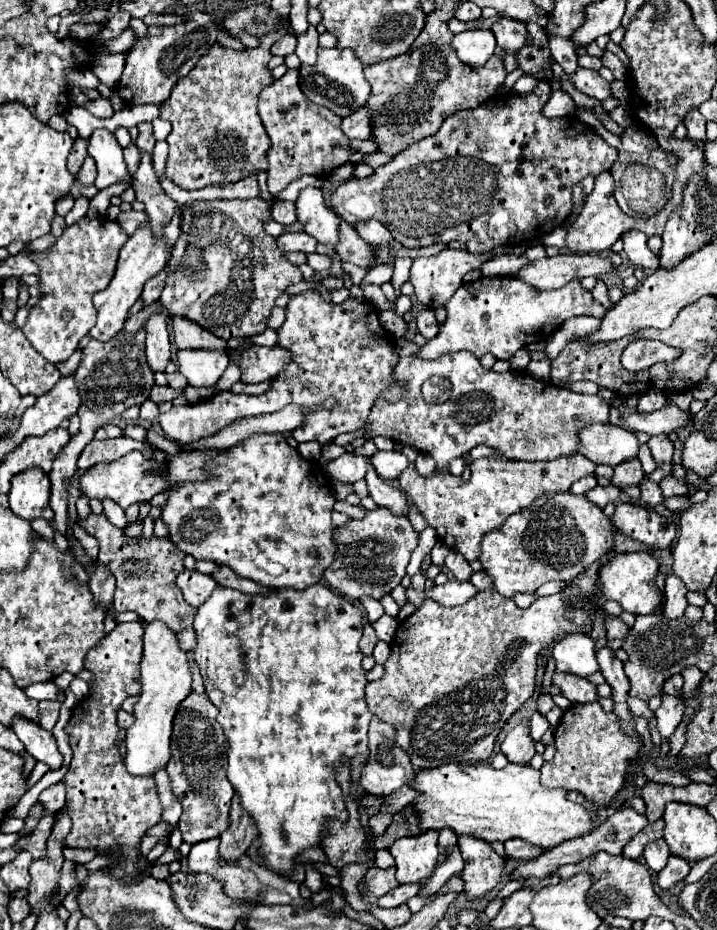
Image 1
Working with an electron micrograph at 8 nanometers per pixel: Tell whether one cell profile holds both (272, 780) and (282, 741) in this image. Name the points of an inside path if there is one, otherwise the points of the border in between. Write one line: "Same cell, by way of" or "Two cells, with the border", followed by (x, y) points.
Same cell, by way of (287, 765)

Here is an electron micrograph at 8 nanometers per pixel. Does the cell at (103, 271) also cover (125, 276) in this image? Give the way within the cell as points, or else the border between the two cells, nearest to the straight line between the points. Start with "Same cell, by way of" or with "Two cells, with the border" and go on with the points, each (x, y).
Two cells, with the border (89, 334), (97, 320), (97, 312), (93, 303), (94, 294), (104, 290), (112, 281), (120, 250), (129, 240), (129, 237)

